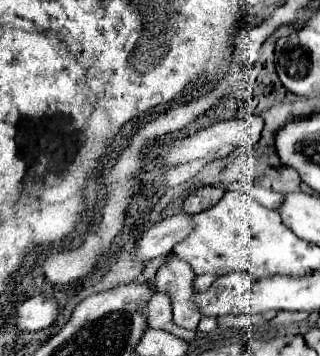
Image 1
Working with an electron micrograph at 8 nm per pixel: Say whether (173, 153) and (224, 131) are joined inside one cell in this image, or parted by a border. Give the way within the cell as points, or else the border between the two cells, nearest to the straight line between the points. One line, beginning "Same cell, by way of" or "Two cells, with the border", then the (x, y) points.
Same cell, by way of (200, 146)

